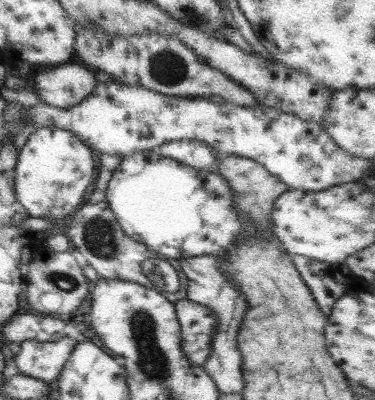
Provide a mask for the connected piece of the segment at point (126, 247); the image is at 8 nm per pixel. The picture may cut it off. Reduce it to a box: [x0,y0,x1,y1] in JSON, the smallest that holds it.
[65,152,159,290]

